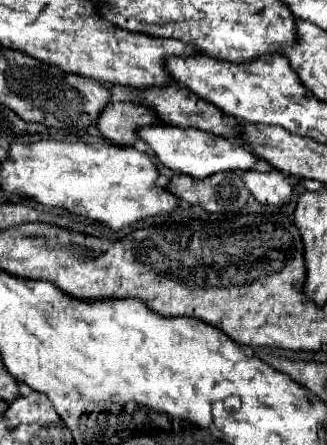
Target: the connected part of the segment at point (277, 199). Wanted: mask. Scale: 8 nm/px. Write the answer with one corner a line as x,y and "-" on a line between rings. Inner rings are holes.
248,170
242,174
242,182
258,202
270,206
284,206
292,194
290,182
276,170
272,172

